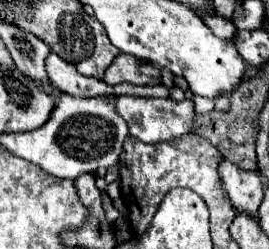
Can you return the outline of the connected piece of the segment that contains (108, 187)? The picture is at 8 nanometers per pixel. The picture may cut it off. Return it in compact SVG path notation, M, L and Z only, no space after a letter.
M95 178L96 186L103 191L103 193L107 193L111 199L117 199L119 195L121 195L121 187L119 187L119 183L107 183L104 178Z

